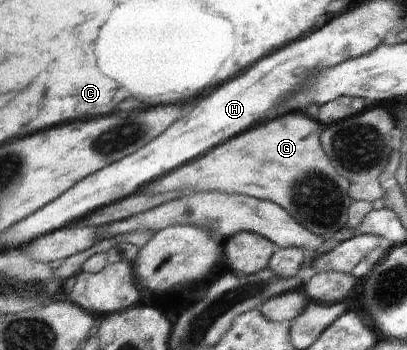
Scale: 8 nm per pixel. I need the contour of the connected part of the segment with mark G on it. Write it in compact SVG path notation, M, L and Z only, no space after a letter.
M295 112L285 114L263 126L257 125L253 130L233 136L199 159L190 160L169 175L161 176L144 191L149 194L182 192L187 195L199 191L245 194L280 205L309 232L331 238L346 226L355 201L348 195L349 180L343 178L329 162L321 146L321 134L323 128L311 117Z

